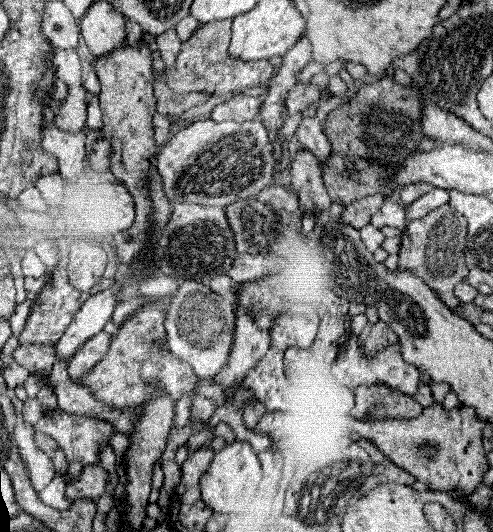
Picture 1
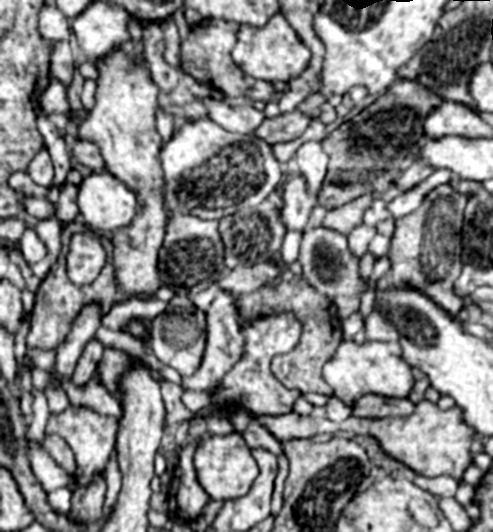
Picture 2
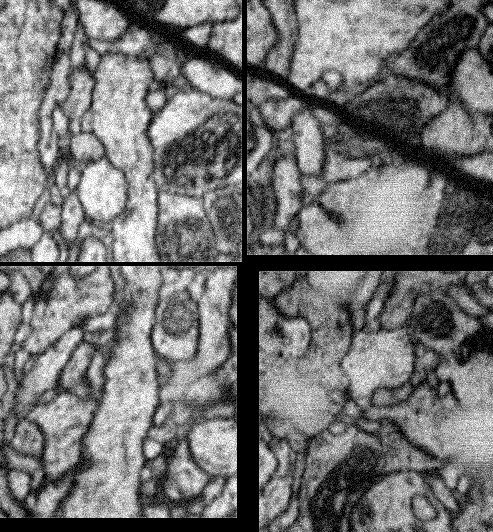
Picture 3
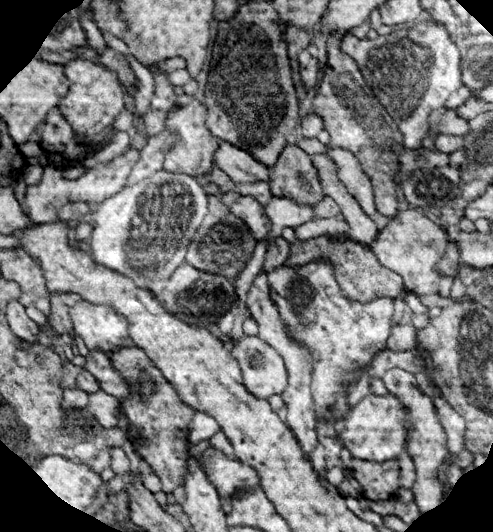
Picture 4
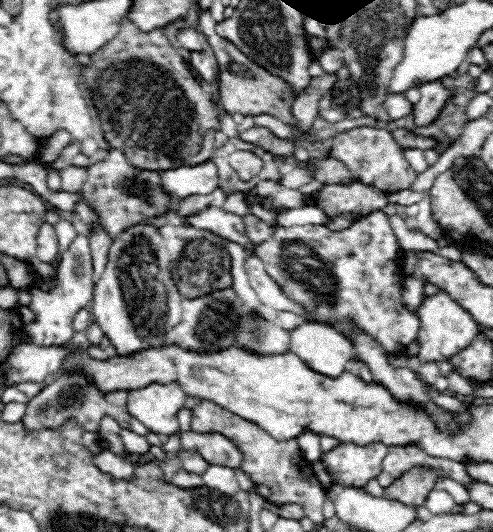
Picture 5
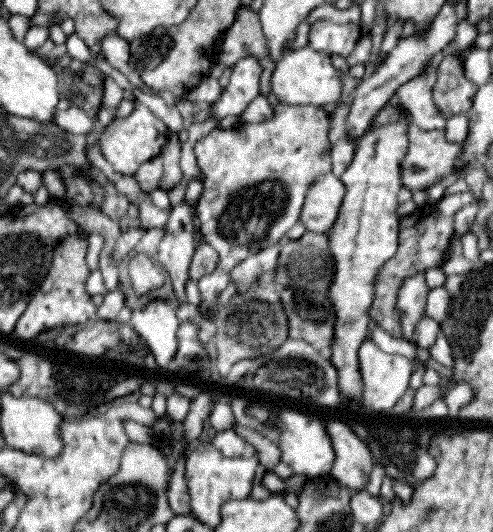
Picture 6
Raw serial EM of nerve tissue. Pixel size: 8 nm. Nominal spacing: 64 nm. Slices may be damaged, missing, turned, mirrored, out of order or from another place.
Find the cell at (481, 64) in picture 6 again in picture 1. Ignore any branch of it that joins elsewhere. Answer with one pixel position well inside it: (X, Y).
(53, 495)

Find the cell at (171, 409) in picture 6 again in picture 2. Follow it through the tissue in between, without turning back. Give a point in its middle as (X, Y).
(379, 19)

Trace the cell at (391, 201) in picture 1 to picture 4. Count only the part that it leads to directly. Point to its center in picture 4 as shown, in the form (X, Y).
(313, 146)

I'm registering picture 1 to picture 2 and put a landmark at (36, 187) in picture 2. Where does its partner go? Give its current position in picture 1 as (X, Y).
(46, 207)

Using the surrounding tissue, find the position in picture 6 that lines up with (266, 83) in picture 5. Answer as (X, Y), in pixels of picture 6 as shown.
(55, 265)

